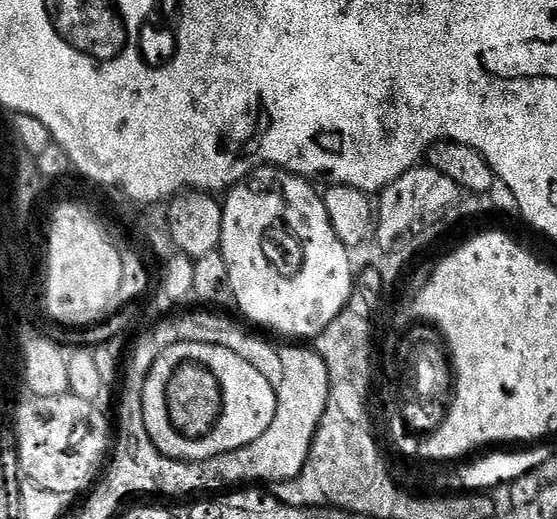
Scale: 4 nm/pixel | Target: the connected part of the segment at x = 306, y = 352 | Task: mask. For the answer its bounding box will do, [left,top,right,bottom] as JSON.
[270,345,330,477]

